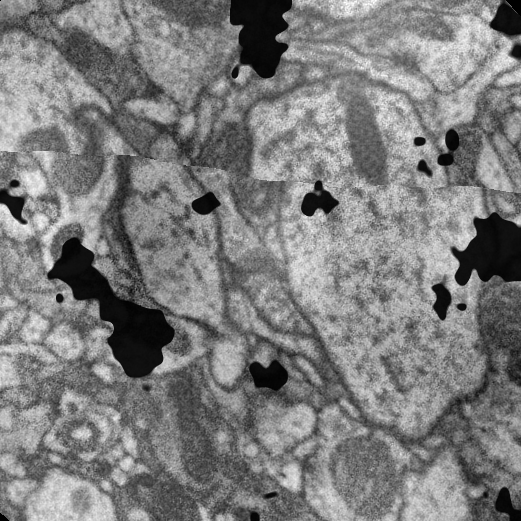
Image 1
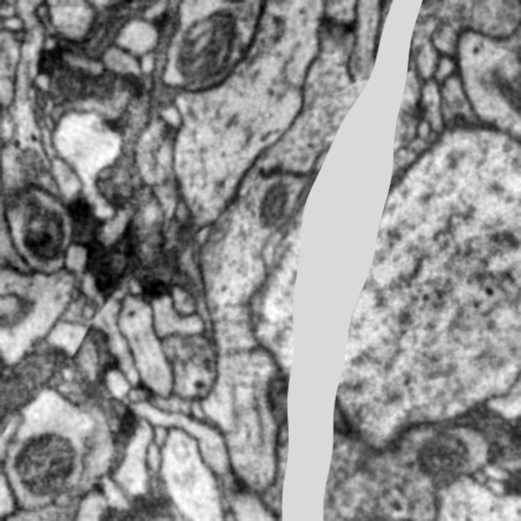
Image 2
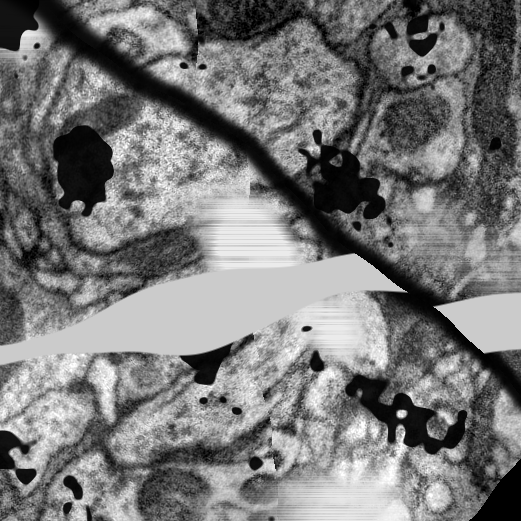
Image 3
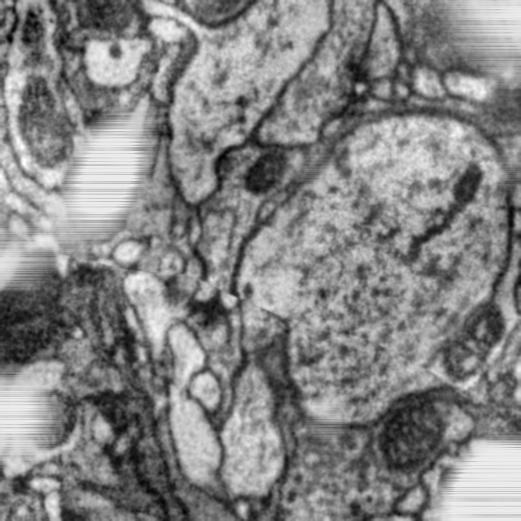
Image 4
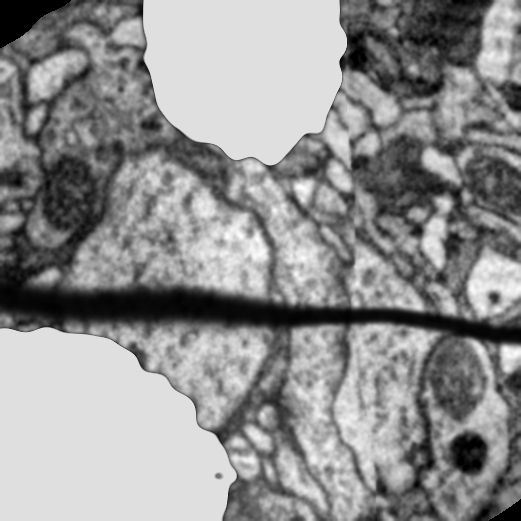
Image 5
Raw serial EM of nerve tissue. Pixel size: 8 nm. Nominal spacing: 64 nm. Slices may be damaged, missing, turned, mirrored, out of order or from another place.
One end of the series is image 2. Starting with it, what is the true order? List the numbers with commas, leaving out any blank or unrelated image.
2, 5, 4, 3, 1

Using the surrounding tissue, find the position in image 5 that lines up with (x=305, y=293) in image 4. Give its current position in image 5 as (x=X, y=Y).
(x=198, y=268)

